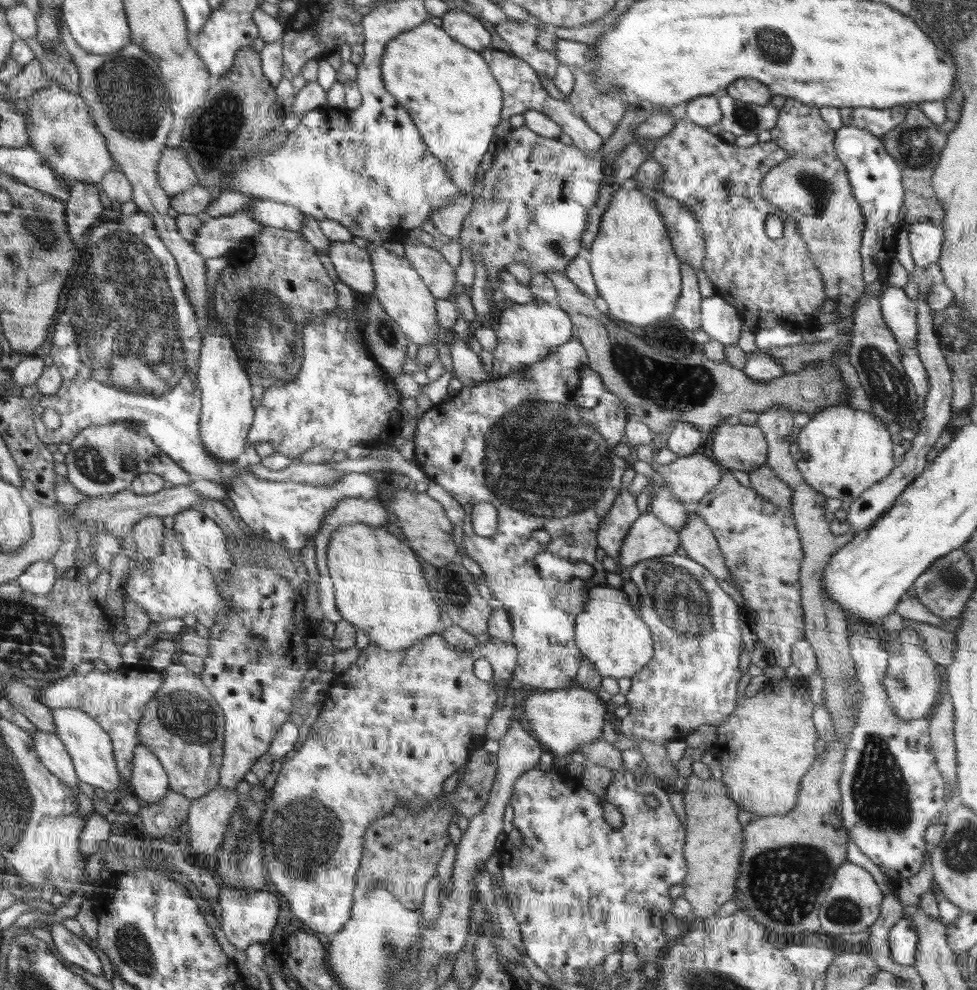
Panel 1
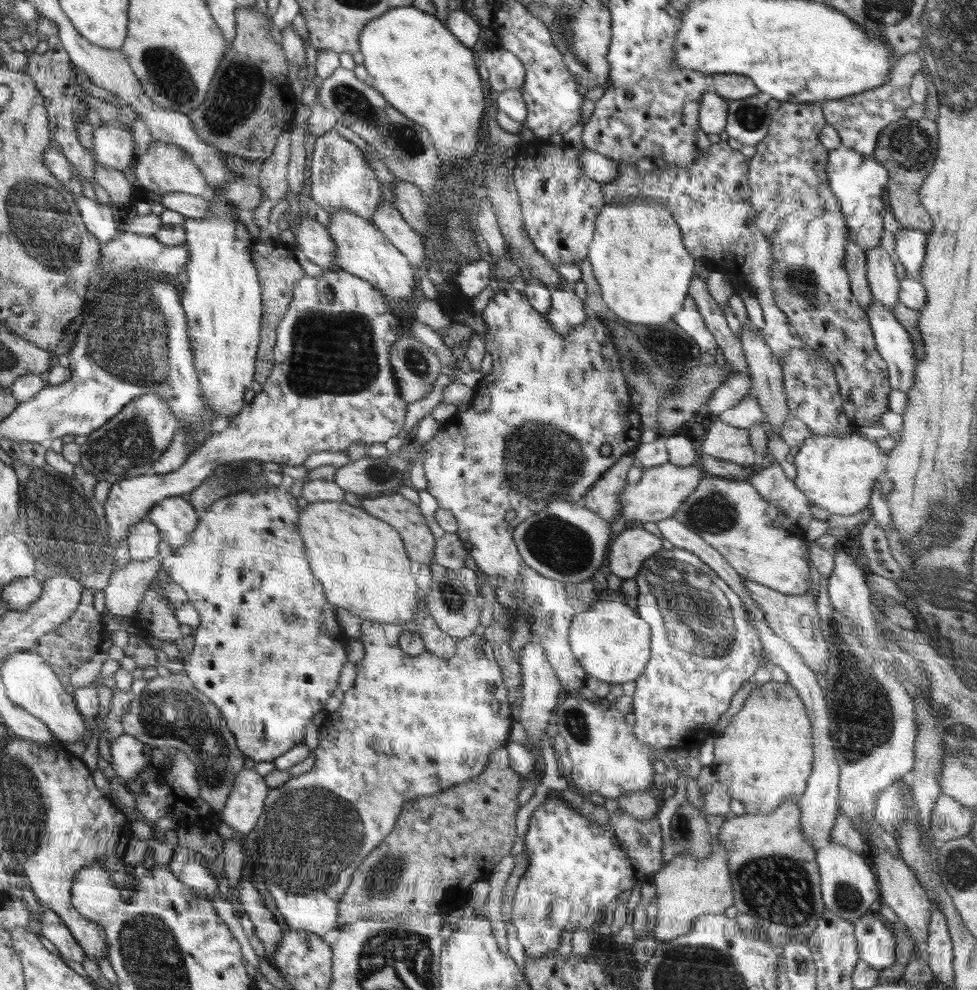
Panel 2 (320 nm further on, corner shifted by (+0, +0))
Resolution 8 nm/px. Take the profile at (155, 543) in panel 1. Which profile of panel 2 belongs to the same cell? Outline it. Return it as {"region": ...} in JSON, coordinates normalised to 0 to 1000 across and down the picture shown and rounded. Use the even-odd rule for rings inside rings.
{"region":[[[160,563],[149,567],[137,567],[117,577],[112,590],[106,594],[108,616],[125,624],[142,615],[157,585],[166,580],[166,565]]]}

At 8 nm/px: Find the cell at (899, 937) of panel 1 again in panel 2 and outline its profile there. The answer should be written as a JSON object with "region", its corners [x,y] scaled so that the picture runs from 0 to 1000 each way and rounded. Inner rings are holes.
{"region":[[[894,918],[873,932],[873,938],[880,971],[884,971],[899,981],[915,974],[917,970],[917,951],[912,933],[907,928],[901,924],[896,924]]]}

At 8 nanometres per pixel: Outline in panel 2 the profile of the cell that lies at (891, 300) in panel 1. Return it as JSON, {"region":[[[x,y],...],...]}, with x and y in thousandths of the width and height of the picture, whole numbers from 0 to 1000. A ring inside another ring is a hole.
{"region":[[[902,247],[887,253],[886,277],[895,303],[911,313],[920,304],[920,282],[917,280],[914,261]]]}

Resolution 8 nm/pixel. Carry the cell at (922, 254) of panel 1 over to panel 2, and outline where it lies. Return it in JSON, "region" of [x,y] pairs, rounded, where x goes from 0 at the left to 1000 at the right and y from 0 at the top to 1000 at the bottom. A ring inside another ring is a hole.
{"region":[[[922,231],[916,235],[915,257],[930,281],[941,281],[948,257],[949,237],[939,231]]]}

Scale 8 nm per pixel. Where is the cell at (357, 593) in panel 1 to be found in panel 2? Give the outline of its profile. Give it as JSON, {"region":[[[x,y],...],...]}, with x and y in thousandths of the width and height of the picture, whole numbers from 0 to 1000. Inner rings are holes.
{"region":[[[352,507],[315,508],[306,516],[307,539],[315,547],[315,564],[319,564],[319,581],[330,589],[336,608],[345,614],[352,614],[372,626],[389,630],[414,630],[423,627],[428,612],[428,592],[420,576],[416,549],[408,536],[373,514]]]}

